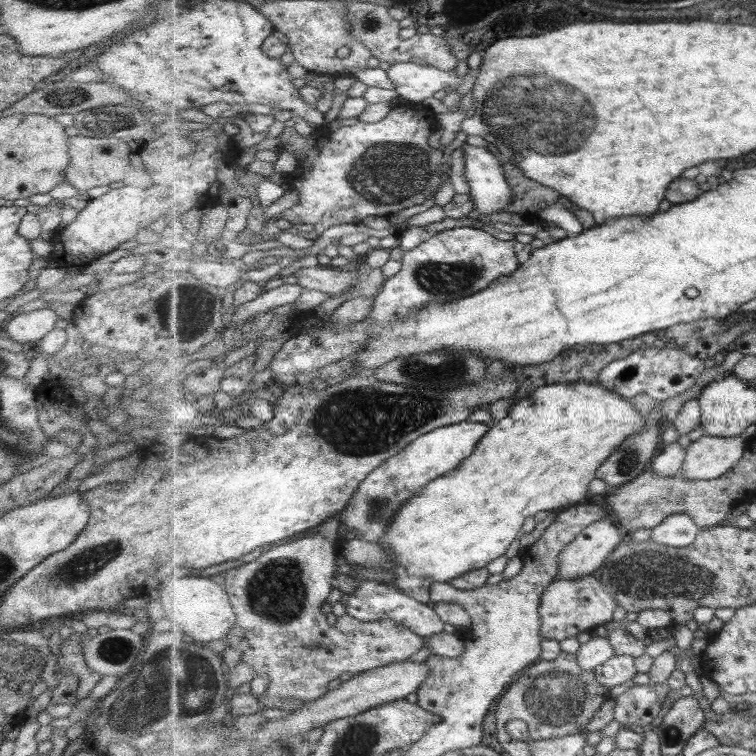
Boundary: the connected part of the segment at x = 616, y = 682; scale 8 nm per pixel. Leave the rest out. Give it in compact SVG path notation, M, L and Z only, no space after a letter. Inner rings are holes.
M617 654L615 658L598 667L594 673L596 678L600 679L602 686L612 689L640 674L636 660L636 656Z

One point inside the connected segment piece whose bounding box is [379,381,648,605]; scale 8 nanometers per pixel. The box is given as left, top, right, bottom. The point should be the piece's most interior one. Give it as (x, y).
(553, 443)

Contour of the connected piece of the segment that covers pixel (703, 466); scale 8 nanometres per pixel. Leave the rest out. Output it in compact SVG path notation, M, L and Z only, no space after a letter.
M703 434L688 447L682 476L700 480L724 477L745 457L748 441L745 435L725 437Z

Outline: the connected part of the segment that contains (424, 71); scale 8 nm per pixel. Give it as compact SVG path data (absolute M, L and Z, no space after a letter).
M411 61L391 65L388 71L401 96L416 103L432 98L446 86L457 88L464 82L464 77L460 77L455 69L440 70L434 65L424 66Z

